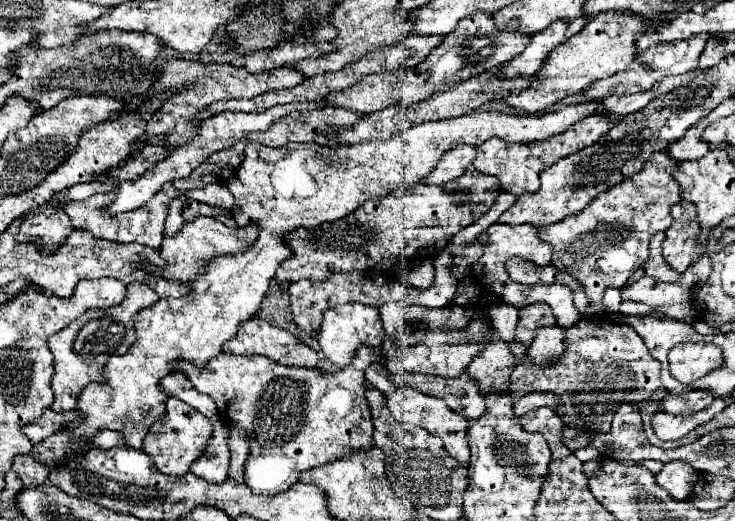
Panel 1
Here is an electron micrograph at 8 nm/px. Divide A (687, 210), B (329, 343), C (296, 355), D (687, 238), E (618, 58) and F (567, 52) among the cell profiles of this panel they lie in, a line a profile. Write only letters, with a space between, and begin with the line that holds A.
A D
B
C
E F

